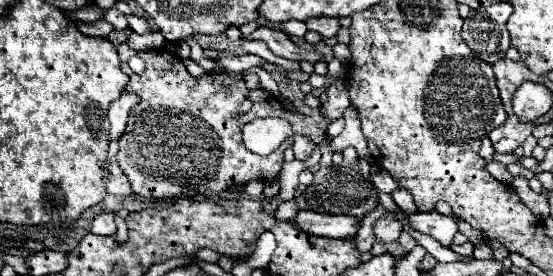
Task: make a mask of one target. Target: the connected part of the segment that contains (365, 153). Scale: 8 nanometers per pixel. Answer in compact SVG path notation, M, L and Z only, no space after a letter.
M347 107L345 113L343 113L343 119L345 119L347 125L345 125L343 133L331 141L331 151L333 151L333 153L339 153L339 151L343 151L345 147L353 145L353 147L357 149L359 157L361 157L361 159L367 159L367 161L371 163L373 157L369 155L369 149L367 149L367 143L365 143L363 133L361 133L361 125L359 125L359 117L357 117L355 109L353 109L353 107Z

